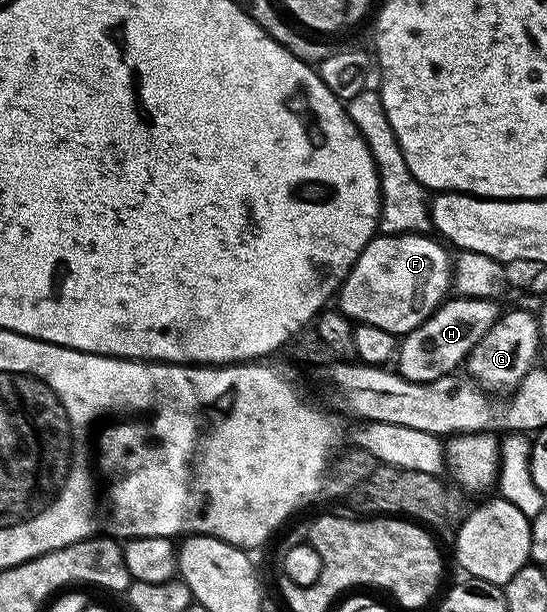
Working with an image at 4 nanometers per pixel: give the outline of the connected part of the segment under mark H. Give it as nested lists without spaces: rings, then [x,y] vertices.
[[[475,297],[446,298],[445,302],[415,328],[411,334],[400,340],[395,356],[395,370],[407,381],[426,383],[444,375],[452,375],[469,358],[471,349],[483,341],[487,329],[503,314],[503,307],[496,298],[476,299]]]

